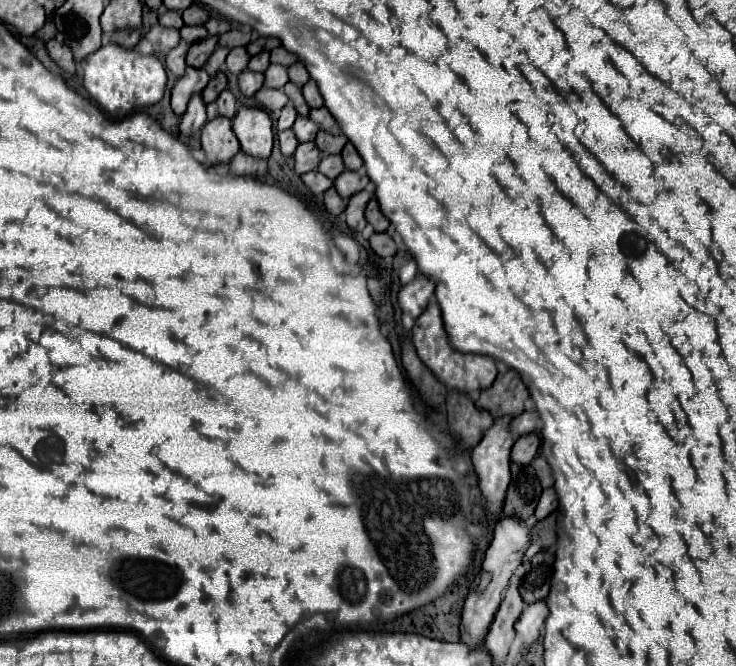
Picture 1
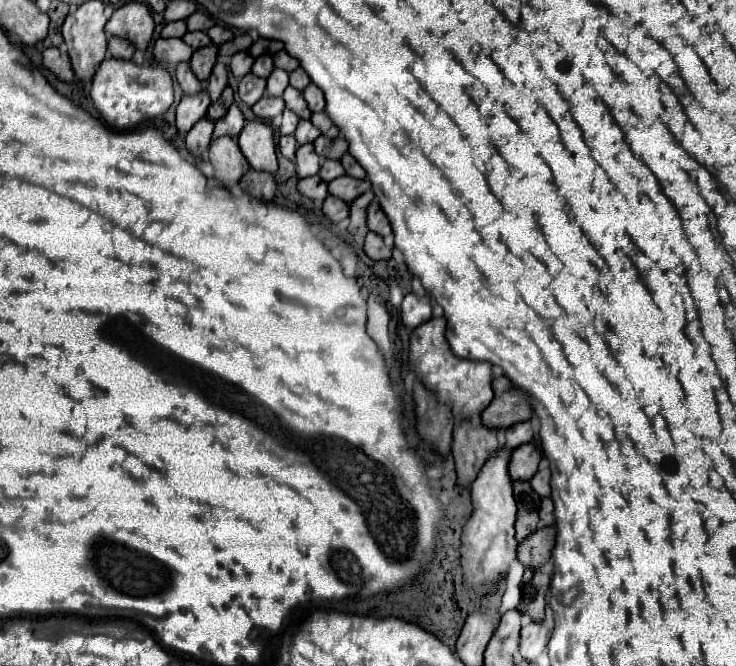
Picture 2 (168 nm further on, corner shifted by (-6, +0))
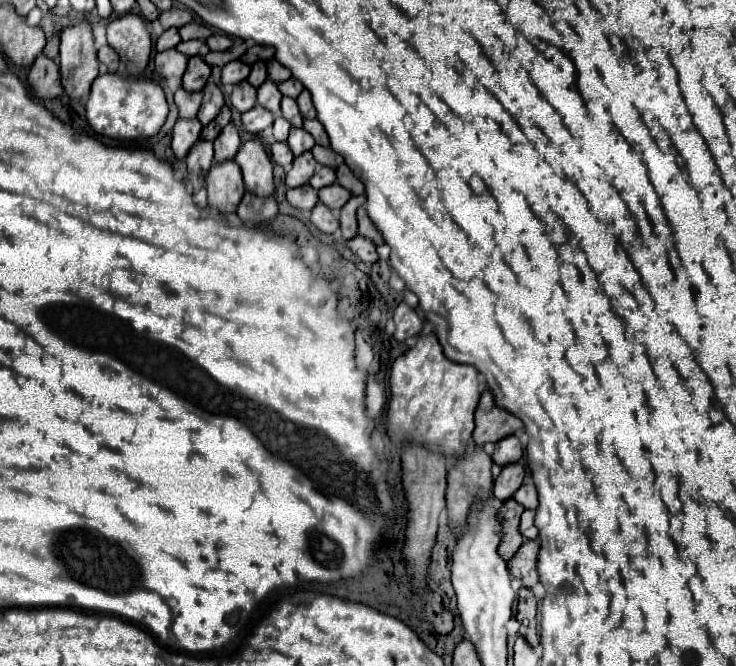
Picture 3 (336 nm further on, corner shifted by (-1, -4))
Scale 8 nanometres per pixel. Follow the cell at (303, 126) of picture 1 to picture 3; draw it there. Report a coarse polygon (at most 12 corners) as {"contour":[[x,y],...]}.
{"contour":[[291,128],[287,144],[295,156],[311,150],[315,140],[303,128]]}

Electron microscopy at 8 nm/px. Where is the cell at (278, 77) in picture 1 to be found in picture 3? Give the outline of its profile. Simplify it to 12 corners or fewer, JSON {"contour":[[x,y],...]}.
{"contour":[[269,78],[257,90],[257,102],[275,116],[283,94]]}

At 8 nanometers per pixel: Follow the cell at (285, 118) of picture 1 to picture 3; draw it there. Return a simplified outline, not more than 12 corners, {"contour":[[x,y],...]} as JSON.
{"contour":[[283,116],[273,122],[275,140],[285,142],[291,124]]}

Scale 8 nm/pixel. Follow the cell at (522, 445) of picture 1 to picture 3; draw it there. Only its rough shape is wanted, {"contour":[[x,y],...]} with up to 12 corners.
{"contour":[[523,462],[503,466],[495,498],[511,498],[525,478]]}

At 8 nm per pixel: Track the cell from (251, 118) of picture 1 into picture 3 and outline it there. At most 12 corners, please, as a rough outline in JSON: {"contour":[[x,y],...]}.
{"contour":[[261,140],[239,146],[241,166],[247,190],[271,196],[273,164]]}

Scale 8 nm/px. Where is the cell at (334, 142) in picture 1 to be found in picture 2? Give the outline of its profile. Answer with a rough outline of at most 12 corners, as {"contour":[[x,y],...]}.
{"contour":[[316,138],[318,156],[340,160],[348,152],[344,138]]}

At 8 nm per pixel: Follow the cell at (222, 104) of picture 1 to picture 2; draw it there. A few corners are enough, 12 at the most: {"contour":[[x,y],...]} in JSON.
{"contour":[[236,104],[215,122],[214,138],[236,138],[244,128],[244,116]]}

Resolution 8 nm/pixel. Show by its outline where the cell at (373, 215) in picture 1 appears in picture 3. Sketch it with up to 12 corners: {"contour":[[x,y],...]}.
{"contour":[[365,208],[357,210],[359,234],[375,244],[383,244],[383,236],[367,216]]}

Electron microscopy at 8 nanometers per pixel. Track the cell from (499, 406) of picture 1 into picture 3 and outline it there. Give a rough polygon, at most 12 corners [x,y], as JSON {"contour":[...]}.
{"contour":[[491,390],[475,412],[477,446],[515,434],[523,422],[495,404]]}

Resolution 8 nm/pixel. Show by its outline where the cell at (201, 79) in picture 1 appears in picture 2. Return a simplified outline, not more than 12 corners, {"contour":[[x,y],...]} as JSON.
{"contour":[[206,90],[194,98],[184,96],[176,108],[180,134],[206,116],[210,98]]}

